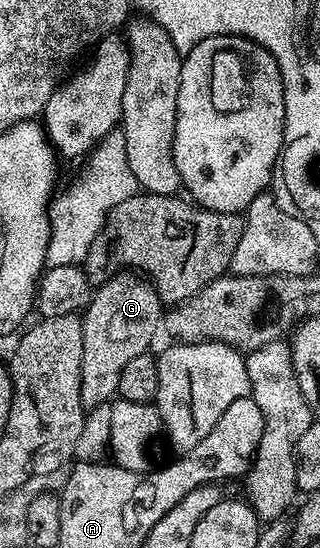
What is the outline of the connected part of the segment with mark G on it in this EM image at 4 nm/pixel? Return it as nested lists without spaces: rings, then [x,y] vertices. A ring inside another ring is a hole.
[[[121,272],[93,289],[82,321],[80,403],[91,408],[111,403],[122,368],[126,368],[127,362],[134,360],[134,356],[149,353],[148,345],[156,334],[156,326],[158,330],[162,322],[160,295],[156,287],[139,273]]]

